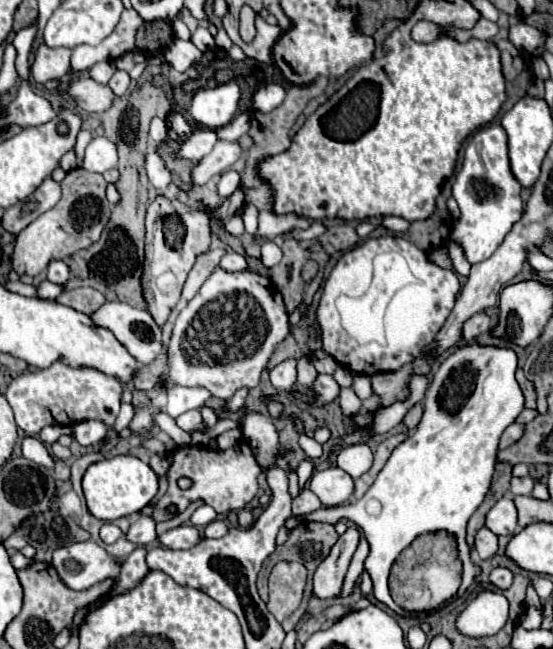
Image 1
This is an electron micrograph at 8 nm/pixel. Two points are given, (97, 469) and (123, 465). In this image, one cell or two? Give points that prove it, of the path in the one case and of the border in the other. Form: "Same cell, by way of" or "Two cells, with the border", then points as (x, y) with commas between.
Same cell, by way of (110, 467)

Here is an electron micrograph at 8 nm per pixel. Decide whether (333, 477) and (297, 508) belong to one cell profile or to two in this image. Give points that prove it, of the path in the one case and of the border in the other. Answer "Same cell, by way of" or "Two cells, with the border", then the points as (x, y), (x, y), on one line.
Two cells, with the border (308, 486), (310, 487), (310, 490), (312, 490), (312, 492), (314, 492), (314, 494), (318, 496), (323, 507)

